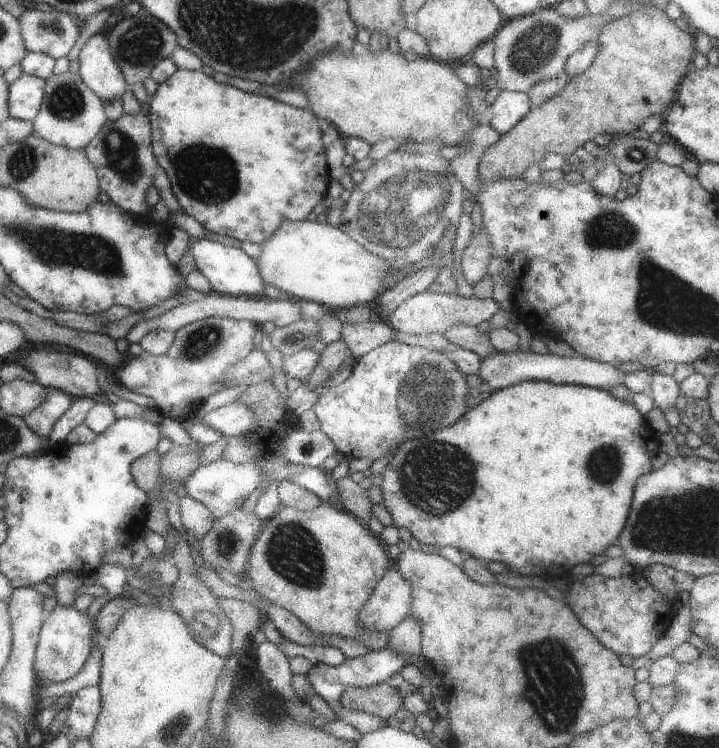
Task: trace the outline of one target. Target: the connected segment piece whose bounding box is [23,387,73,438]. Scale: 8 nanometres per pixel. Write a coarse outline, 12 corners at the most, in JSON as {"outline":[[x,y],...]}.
{"outline":[[45,388],[44,399],[23,420],[39,437],[47,438],[53,423],[73,398]]}

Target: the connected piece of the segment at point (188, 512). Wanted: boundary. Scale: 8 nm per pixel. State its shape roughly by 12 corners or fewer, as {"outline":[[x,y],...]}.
{"outline":[[189,497],[177,502],[179,520],[189,535],[201,539],[212,514]]}

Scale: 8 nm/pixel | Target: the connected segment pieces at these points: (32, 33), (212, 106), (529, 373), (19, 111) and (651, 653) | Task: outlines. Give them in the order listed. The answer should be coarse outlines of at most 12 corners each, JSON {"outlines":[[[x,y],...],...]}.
{"outlines":[[[27,6],[18,21],[28,52],[69,52],[80,26]],[[177,69],[147,98],[184,213],[261,243],[324,202],[318,119]],[[531,351],[480,357],[493,392],[531,380],[606,390],[624,374],[611,364]],[[21,73],[8,85],[8,116],[29,122],[45,79]],[[681,605],[653,648],[630,666],[649,668],[669,655],[690,634],[690,610]]]}

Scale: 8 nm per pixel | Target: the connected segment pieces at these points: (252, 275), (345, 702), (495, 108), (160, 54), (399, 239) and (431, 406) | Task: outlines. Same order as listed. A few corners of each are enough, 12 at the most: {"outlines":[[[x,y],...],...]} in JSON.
{"outlines":[[[212,238],[187,248],[213,293],[262,298],[254,260]],[[345,687],[340,704],[386,721],[401,708],[395,687]],[[500,91],[489,125],[506,134],[529,110],[523,91]],[[145,10],[115,17],[104,35],[128,87],[177,46]],[[434,153],[341,168],[338,228],[413,265],[457,225],[464,188]],[[388,341],[311,406],[334,449],[376,461],[468,410],[464,374]]]}

